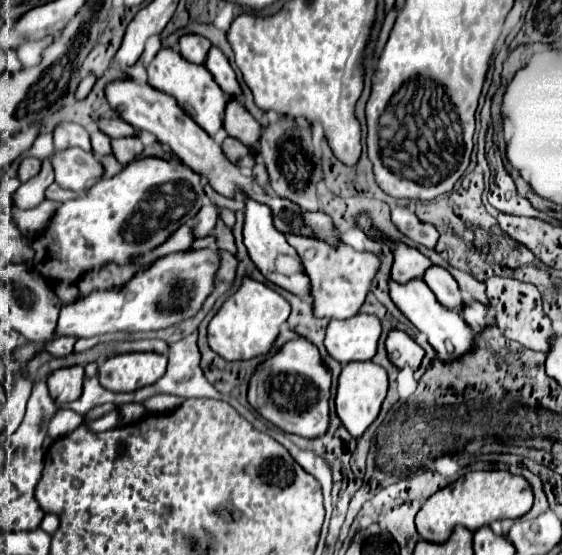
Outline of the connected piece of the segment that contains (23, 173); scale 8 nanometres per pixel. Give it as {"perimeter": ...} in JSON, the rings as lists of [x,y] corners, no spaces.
{"perimeter":[[[24,158],[22,162],[20,162],[20,166],[18,166],[18,178],[22,180],[22,182],[26,182],[28,178],[32,178],[32,176],[36,176],[40,172],[40,160],[38,158]]]}

